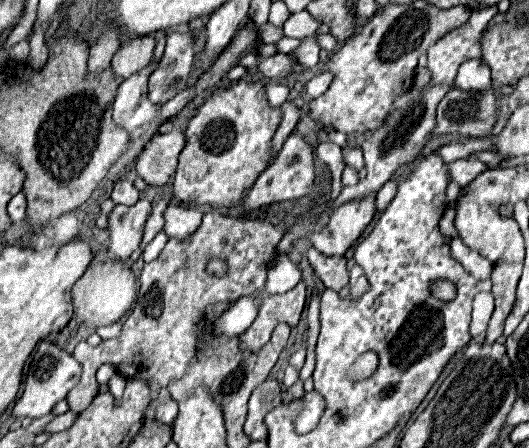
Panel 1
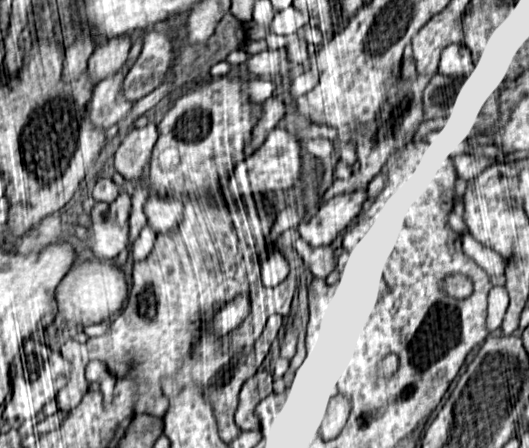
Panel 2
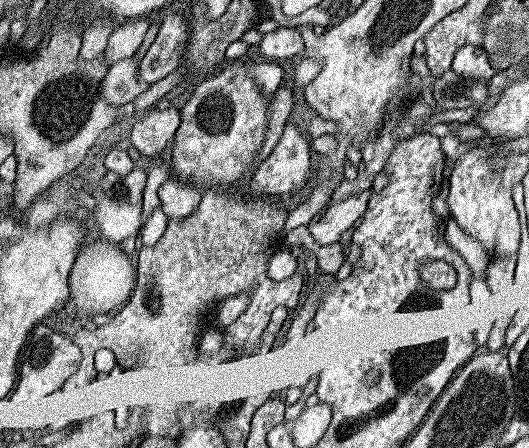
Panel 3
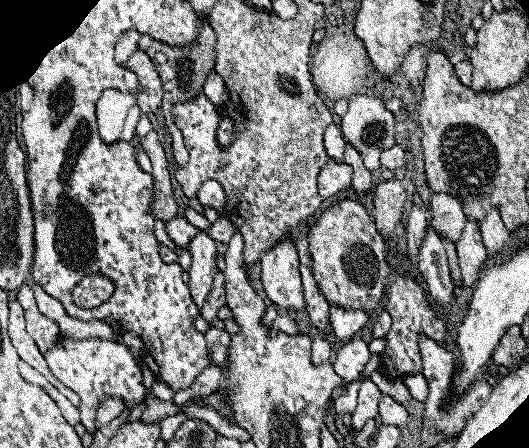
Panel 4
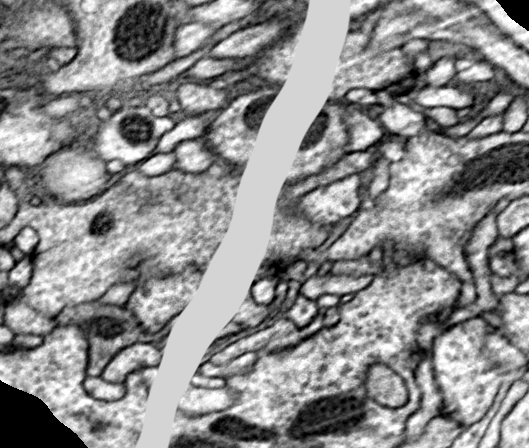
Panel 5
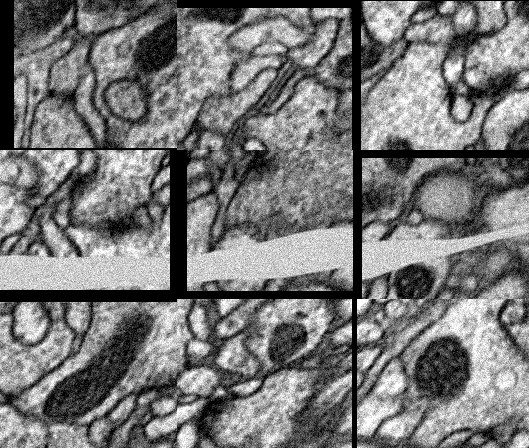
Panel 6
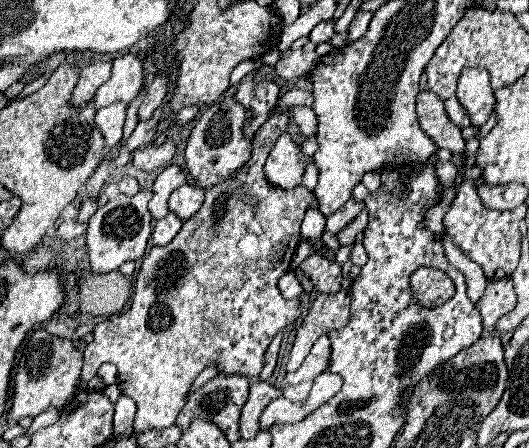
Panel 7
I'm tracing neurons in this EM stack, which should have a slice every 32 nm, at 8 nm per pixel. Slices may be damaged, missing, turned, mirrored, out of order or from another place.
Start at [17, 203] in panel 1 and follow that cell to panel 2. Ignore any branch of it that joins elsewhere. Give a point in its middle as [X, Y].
[0, 211]

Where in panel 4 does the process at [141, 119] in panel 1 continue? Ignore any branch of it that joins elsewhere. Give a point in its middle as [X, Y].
[447, 217]

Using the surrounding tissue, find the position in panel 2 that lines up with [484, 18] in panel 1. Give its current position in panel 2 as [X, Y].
[462, 1]

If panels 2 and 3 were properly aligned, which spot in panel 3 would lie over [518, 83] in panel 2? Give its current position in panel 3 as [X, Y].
[510, 71]

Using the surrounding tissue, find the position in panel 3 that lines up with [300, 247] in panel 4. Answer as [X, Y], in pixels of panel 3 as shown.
[251, 174]

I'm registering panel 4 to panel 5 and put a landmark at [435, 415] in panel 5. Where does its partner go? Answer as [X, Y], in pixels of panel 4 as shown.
[60, 327]

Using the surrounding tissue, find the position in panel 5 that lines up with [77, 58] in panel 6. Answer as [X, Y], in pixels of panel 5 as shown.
[417, 443]

